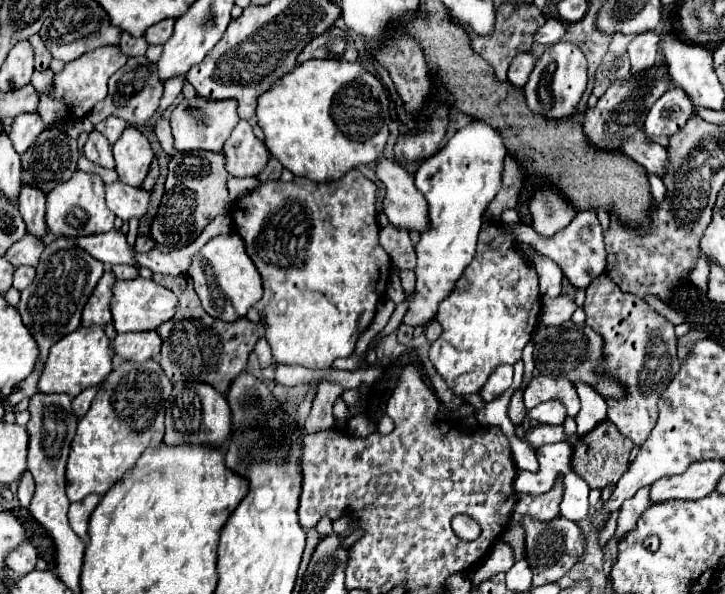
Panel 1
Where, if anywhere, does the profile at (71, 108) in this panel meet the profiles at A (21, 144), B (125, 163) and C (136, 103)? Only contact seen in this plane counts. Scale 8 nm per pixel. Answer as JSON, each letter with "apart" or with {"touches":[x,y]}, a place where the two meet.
{"A":{"touches":[41,119]},"B":"apart","C":{"touches":[107,87]}}

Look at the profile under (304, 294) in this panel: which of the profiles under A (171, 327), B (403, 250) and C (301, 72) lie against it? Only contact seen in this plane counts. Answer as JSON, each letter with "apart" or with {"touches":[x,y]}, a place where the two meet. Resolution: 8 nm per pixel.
{"A":{"touches":[263,328]},"B":{"touches":[383,248]},"C":{"touches":[326,180]}}

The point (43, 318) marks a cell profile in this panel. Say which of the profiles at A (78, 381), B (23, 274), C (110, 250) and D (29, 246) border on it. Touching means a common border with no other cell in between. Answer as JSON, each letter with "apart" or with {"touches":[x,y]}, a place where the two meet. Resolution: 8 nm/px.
{"A":{"touches":[59,340]},"B":{"touches":[31,281]},"C":{"touches":[88,252]},"D":{"touches":[40,254]}}

